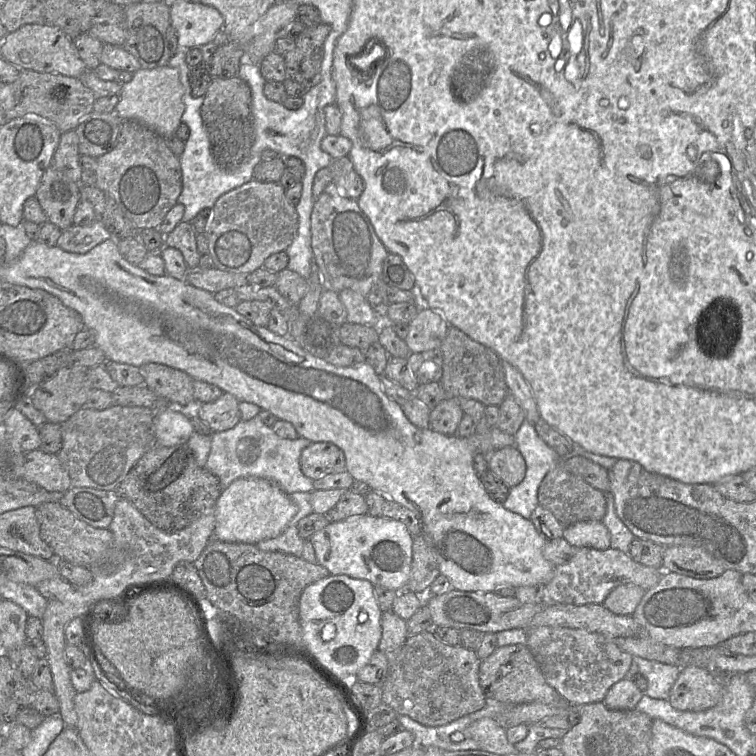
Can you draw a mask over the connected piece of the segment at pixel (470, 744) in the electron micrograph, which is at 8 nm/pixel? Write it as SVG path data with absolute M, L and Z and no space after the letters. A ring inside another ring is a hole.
M487 701L482 709L437 727L424 726L407 715L398 714L397 720L404 730L414 734L417 746L434 746L448 751L479 750L479 743L471 738L465 738L462 732L483 717L489 717L498 722L498 715L508 707L502 703Z

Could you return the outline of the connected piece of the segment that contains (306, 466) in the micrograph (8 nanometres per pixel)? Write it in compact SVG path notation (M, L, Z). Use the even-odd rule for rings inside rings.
M311 442L300 456L300 468L312 480L327 474L346 470L346 458L342 449L331 442Z

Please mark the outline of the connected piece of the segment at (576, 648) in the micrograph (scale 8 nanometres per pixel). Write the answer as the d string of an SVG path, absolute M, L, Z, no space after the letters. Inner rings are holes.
M569 627L528 628L526 645L537 660L547 683L574 706L603 702L609 688L626 677L634 659L599 633Z

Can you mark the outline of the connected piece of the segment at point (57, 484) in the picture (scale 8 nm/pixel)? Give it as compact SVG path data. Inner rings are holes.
M39 448L24 454L23 478L49 492L64 493L72 487L58 456Z

